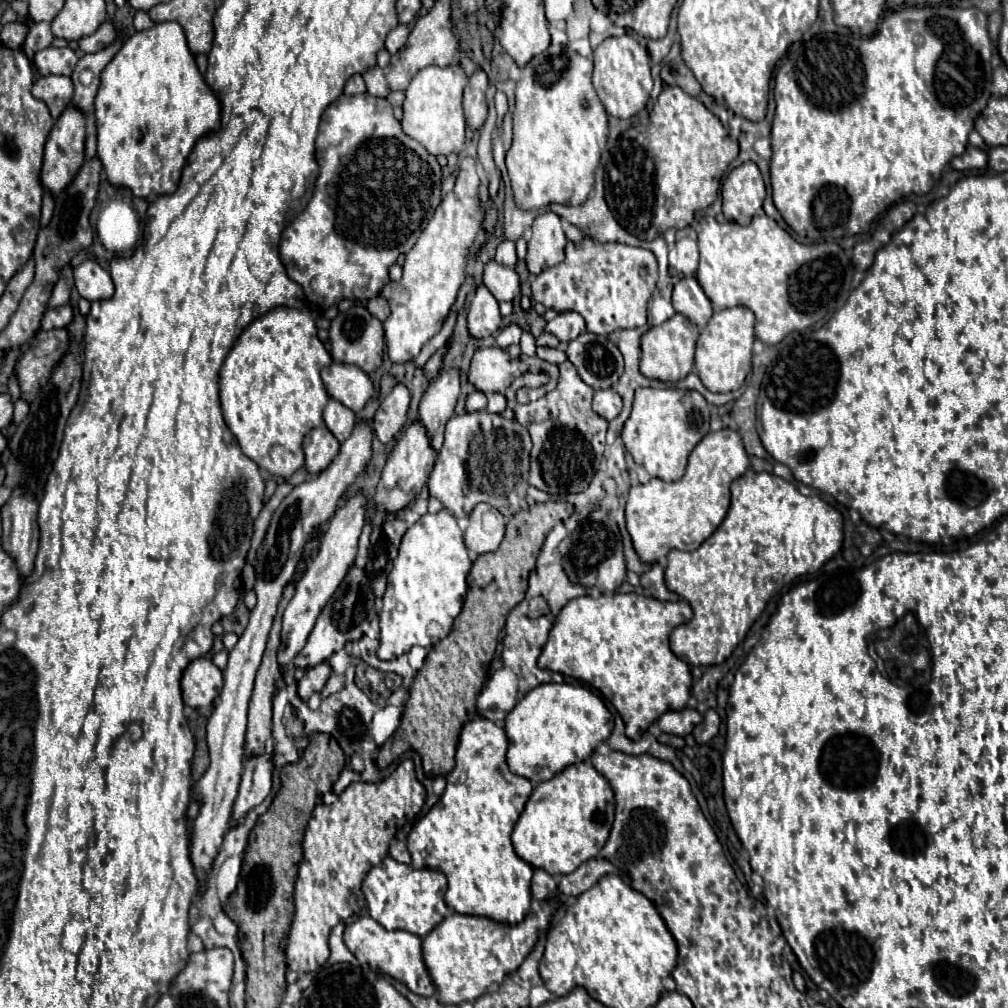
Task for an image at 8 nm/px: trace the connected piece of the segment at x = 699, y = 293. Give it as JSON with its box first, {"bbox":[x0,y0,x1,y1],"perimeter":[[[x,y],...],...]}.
{"bbox":[672,277,712,327],"perimeter":[[[684,277],[674,285],[672,305],[698,327],[704,327],[704,323],[712,317],[712,303],[694,277]]]}

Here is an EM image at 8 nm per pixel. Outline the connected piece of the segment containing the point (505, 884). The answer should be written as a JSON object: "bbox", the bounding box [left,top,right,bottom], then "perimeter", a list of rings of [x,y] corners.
{"bbox":[408,717,534,923],"perimeter":[[[478,717],[464,725],[456,747],[456,767],[446,777],[446,791],[412,827],[408,851],[414,869],[430,867],[446,875],[446,905],[454,911],[518,923],[530,911],[530,879],[534,869],[516,855],[510,833],[532,793],[532,785],[528,779],[510,773],[506,749],[506,731],[494,721]]]}

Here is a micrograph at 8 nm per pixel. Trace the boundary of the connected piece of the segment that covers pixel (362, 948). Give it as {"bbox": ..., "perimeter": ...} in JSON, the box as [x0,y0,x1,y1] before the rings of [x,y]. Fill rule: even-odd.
{"bbox":[344,915,436,997],"perimeter":[[[366,915],[362,919],[356,919],[356,923],[346,925],[344,943],[362,963],[368,963],[372,969],[378,969],[404,983],[412,993],[422,997],[432,997],[436,993],[436,985],[432,983],[432,977],[422,959],[422,939],[418,935],[412,935],[408,931],[386,931]]]}

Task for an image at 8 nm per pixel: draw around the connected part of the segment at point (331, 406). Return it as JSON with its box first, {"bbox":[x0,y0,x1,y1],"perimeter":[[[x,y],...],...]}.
{"bbox":[324,399,356,443],"perimeter":[[[330,399],[328,405],[324,407],[324,423],[332,431],[332,435],[336,435],[336,439],[340,439],[340,443],[346,441],[348,435],[352,433],[354,421],[356,421],[354,411],[350,411],[348,407],[344,407],[342,403],[338,403],[334,399]]]}

